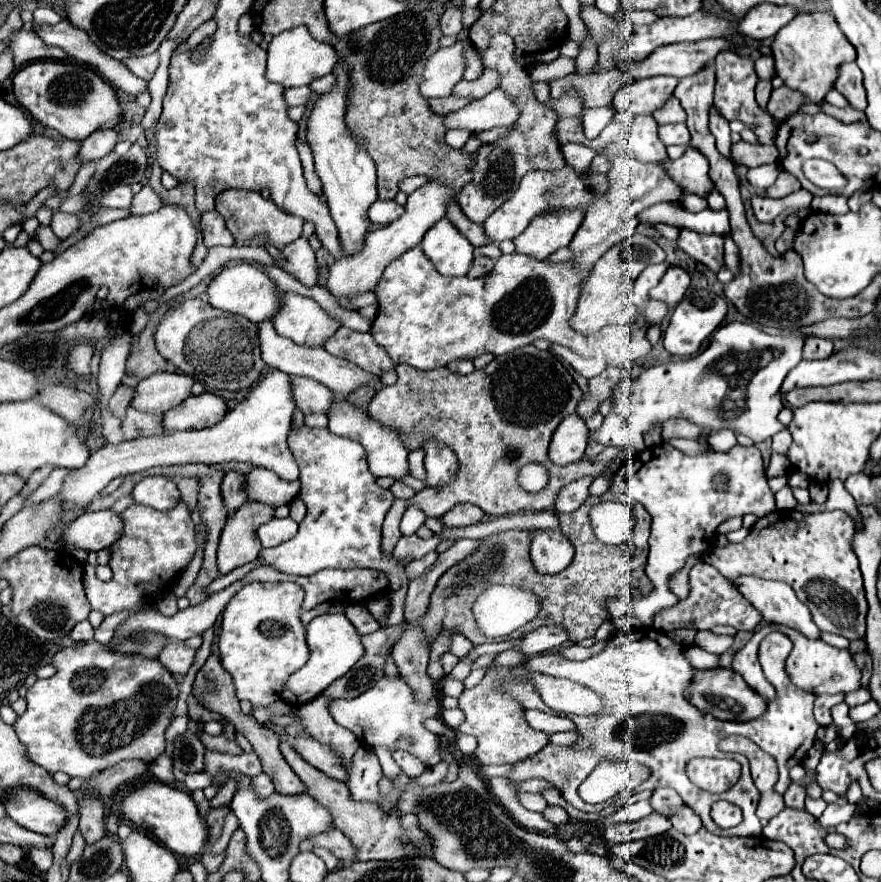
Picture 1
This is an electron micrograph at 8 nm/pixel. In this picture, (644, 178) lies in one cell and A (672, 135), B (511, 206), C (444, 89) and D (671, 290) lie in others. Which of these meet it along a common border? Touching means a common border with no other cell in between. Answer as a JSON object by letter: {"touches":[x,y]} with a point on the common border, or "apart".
{"A":"apart","B":{"touches":[591,204]},"C":"apart","D":"apart"}

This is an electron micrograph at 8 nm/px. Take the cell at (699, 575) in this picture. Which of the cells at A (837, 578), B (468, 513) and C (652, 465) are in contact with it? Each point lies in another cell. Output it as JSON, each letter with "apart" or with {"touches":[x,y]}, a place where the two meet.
{"A":{"touches":[716,569]},"B":"apart","C":{"touches":[661,610]}}

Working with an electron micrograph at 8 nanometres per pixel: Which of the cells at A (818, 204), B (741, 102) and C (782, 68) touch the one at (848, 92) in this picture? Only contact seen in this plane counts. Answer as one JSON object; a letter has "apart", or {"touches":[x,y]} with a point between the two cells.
{"A":"apart","B":"apart","C":{"touches":[838,71]}}

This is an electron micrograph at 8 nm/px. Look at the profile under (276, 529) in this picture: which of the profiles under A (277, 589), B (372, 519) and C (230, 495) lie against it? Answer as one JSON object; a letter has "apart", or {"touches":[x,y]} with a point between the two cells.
{"A":"apart","B":{"touches":[284,541]},"C":"apart"}

